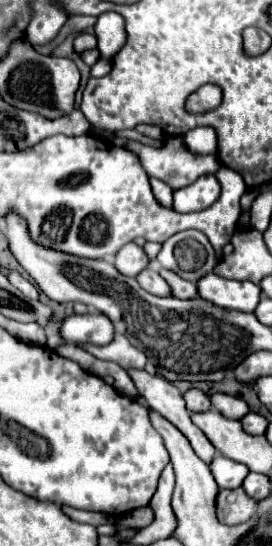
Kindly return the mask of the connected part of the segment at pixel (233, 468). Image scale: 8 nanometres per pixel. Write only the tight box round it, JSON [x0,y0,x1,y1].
[210,454,248,488]

